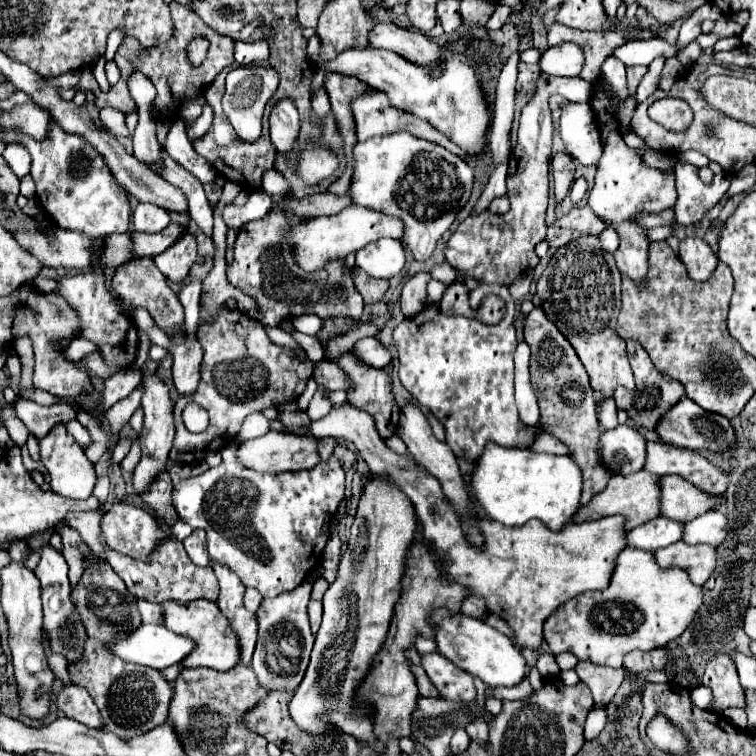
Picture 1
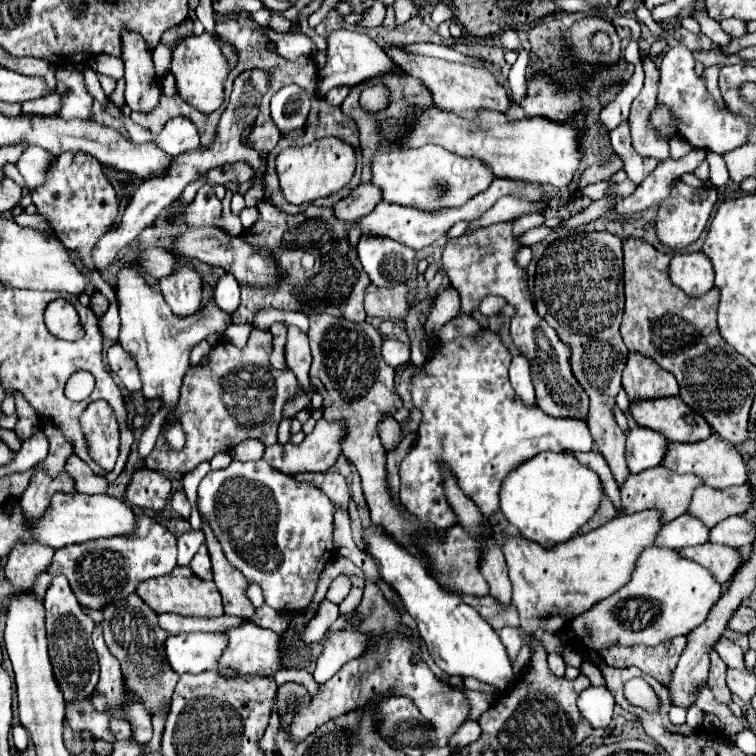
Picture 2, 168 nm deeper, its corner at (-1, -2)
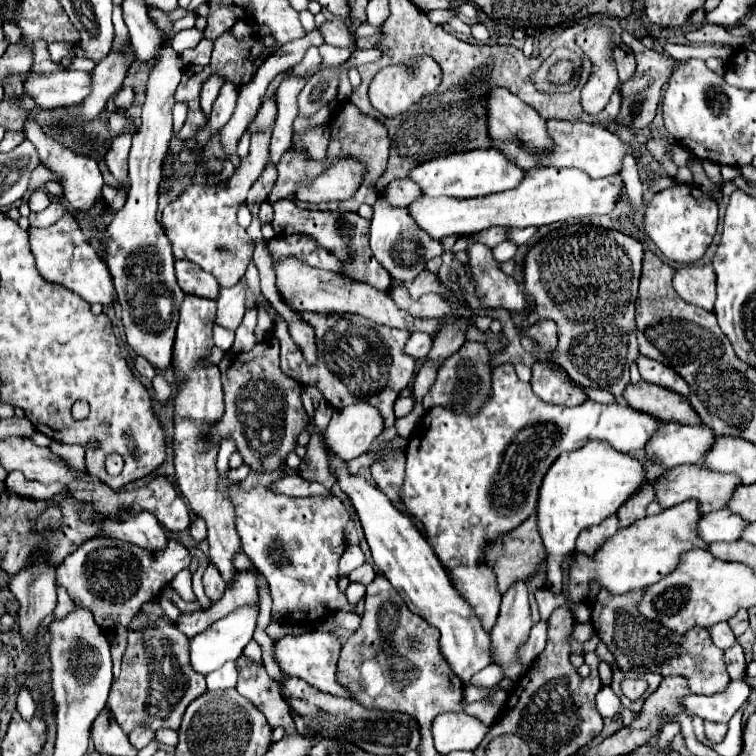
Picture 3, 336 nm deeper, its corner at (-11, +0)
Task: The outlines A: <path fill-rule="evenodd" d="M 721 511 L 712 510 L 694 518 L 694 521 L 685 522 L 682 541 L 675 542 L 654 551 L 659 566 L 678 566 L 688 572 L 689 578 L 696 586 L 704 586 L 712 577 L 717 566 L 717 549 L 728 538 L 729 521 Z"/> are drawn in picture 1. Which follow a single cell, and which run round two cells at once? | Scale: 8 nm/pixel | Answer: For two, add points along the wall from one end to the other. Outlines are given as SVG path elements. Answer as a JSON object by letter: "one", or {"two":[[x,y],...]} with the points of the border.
{"A":{"two":[[682,541],[684,540],[692,544],[708,543],[715,547]]}}

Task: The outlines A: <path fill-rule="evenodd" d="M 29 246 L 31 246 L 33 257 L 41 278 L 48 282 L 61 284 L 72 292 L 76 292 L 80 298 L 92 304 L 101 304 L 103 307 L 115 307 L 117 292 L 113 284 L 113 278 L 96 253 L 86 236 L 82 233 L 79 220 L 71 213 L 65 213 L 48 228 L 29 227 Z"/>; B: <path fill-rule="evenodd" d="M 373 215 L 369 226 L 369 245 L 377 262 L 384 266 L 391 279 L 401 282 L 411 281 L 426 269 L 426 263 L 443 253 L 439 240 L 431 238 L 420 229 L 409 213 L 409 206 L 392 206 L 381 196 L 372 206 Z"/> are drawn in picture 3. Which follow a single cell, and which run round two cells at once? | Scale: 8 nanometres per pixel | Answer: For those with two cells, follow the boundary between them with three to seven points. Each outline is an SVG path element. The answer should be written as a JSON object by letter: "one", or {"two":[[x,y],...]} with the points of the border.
{"A":"one","B":"one"}

